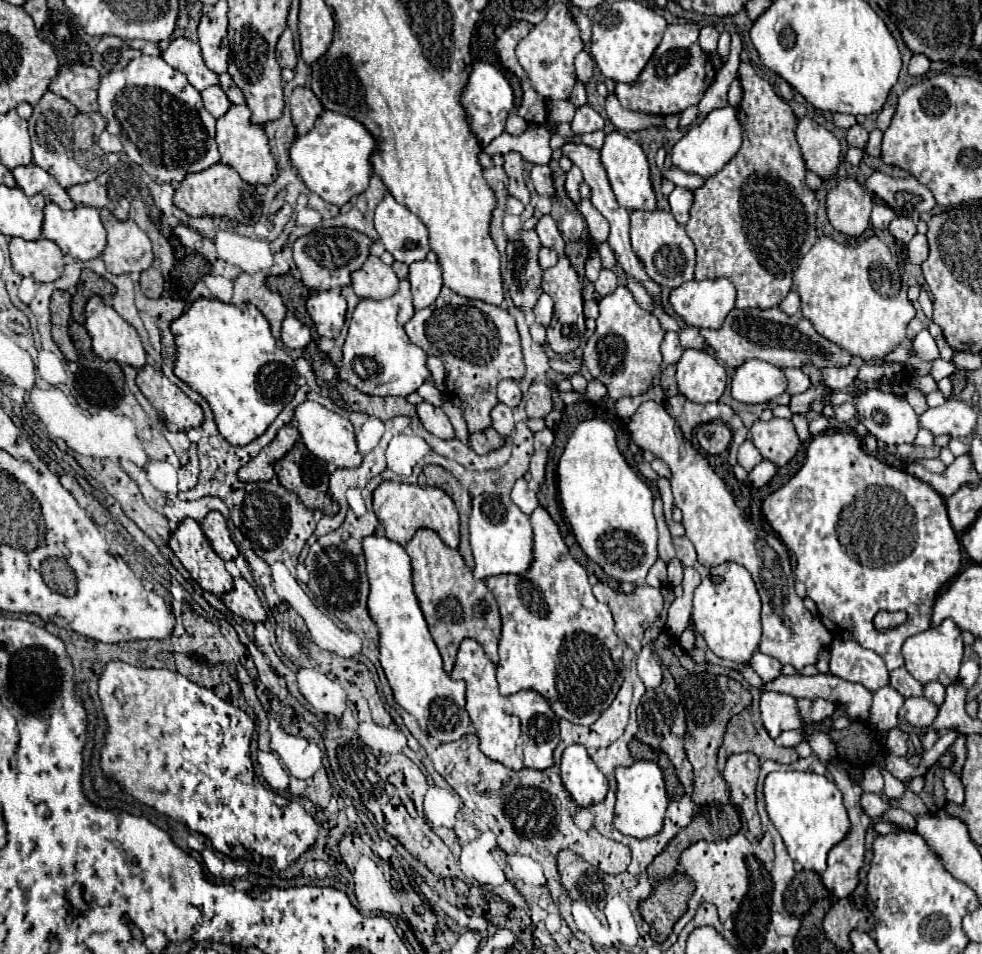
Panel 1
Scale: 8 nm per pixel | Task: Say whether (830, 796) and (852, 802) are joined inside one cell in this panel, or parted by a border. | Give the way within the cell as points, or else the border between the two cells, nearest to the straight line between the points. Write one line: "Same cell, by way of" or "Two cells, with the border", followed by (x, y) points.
Two cells, with the border (821, 875), (826, 871), (827, 857), (832, 848), (835, 848), (836, 844), (842, 842), (851, 832), (851, 820), (843, 801), (842, 791), (826, 773)

